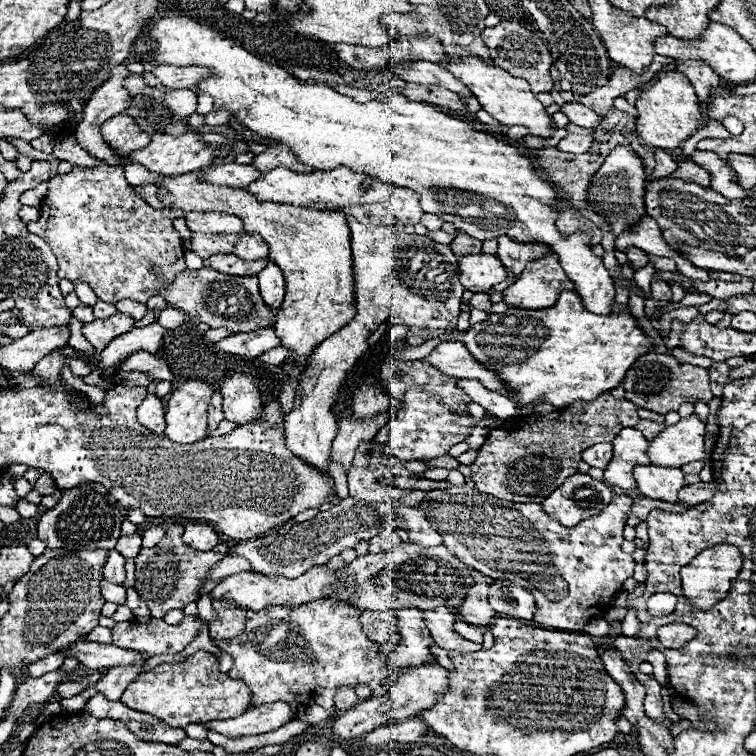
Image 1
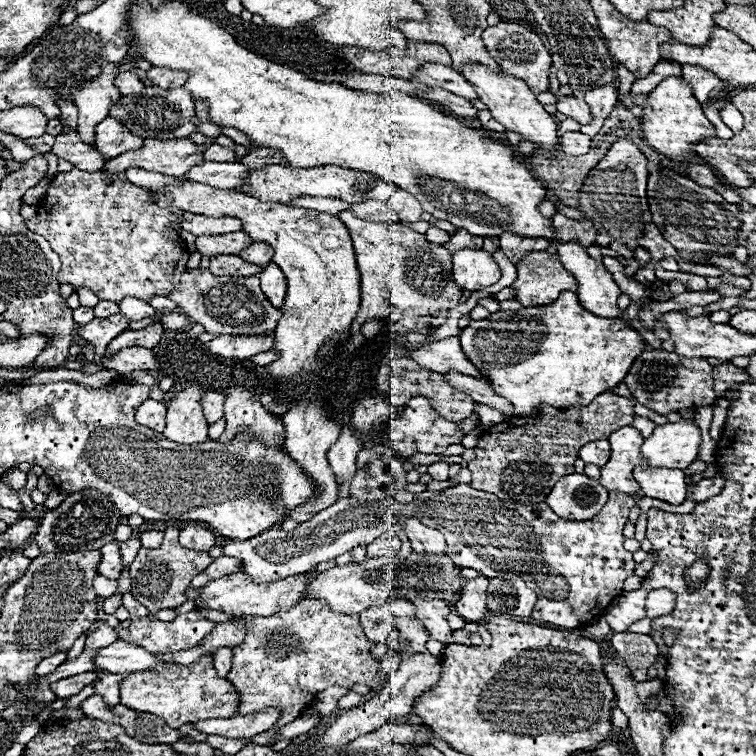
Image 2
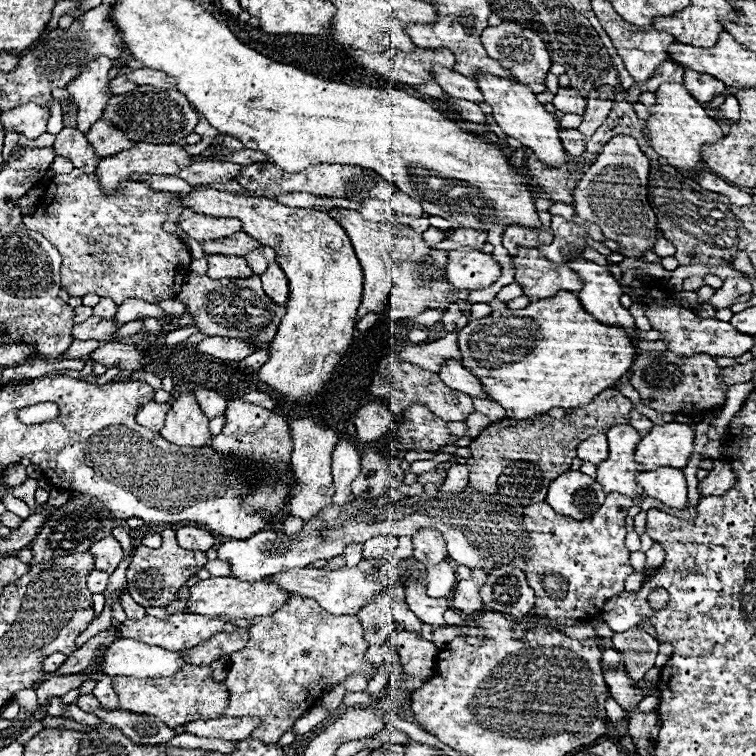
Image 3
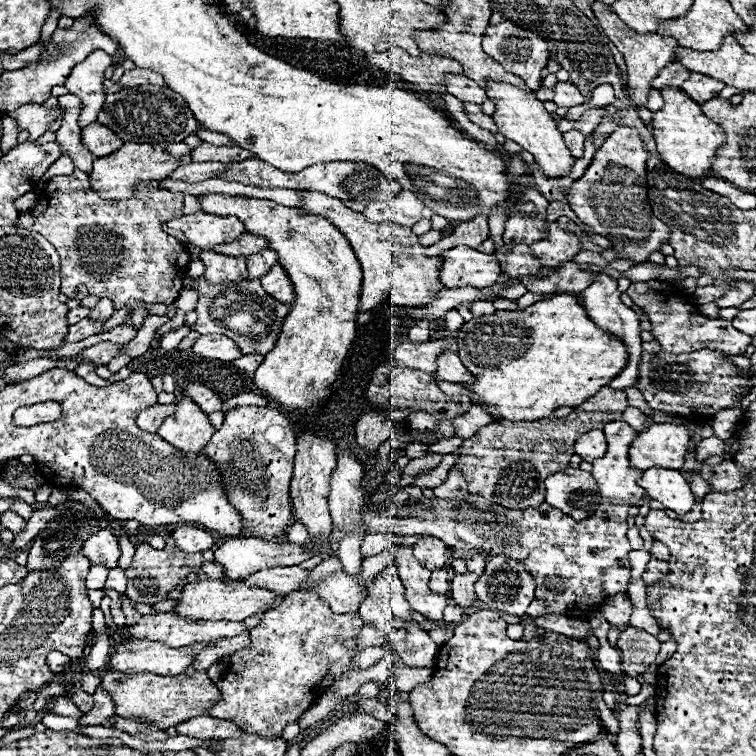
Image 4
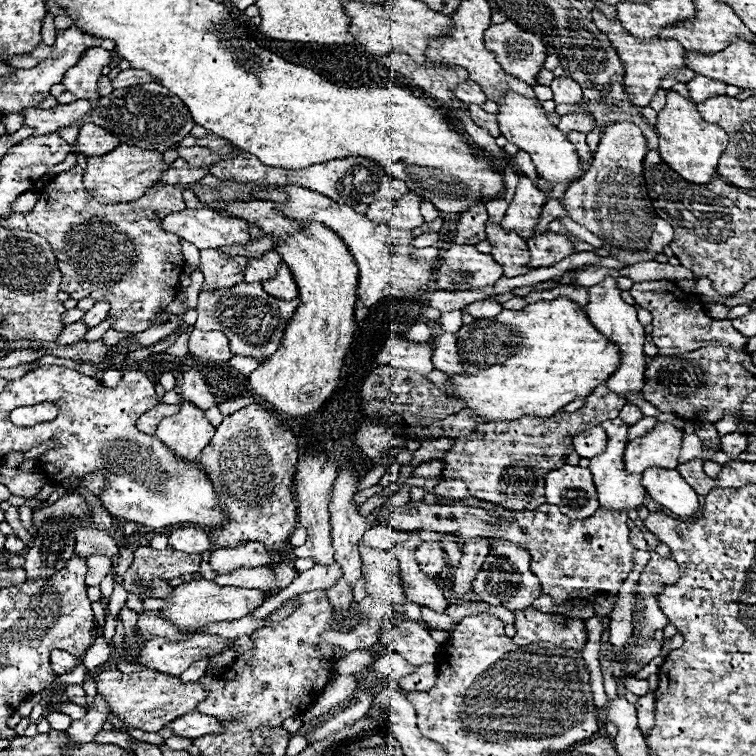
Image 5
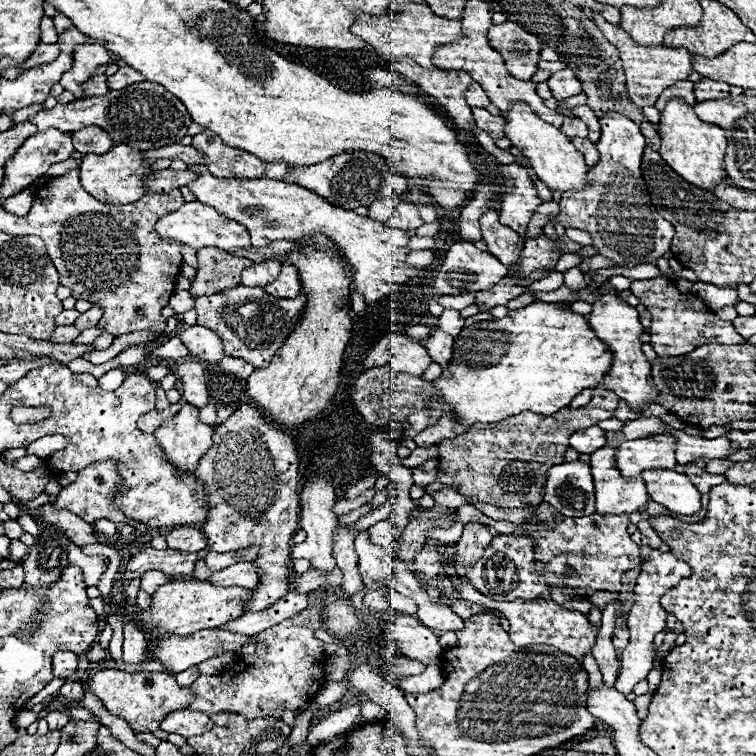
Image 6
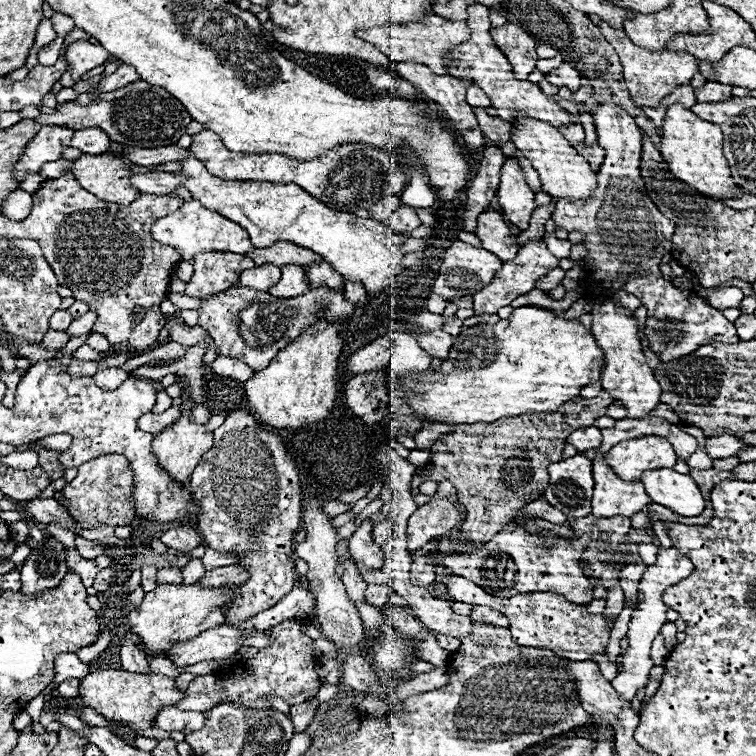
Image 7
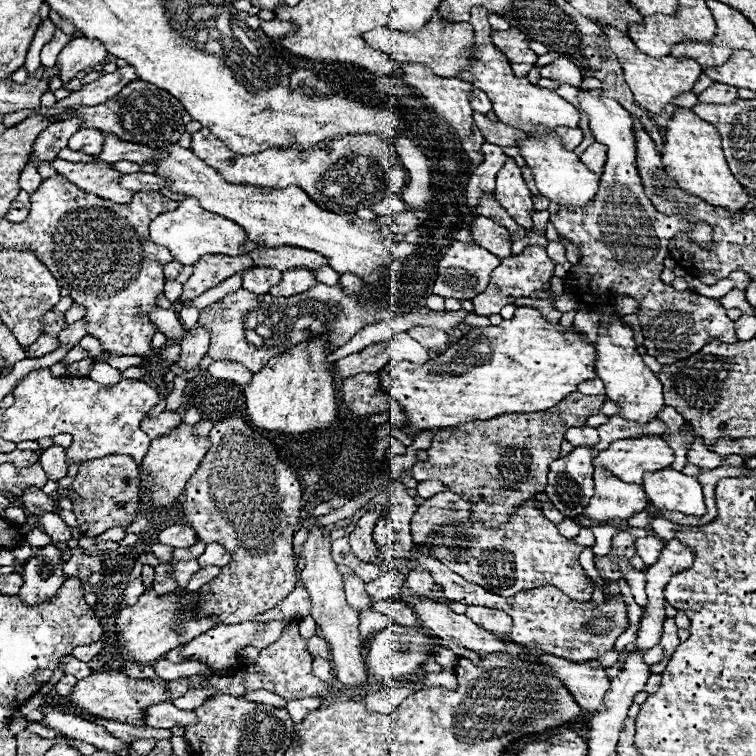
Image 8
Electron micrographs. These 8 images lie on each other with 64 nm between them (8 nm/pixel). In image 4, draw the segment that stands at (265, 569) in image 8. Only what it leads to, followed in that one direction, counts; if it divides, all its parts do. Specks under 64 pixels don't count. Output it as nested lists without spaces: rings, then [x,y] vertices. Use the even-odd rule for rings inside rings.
[[[236,406],[226,412],[224,424],[210,442],[206,444],[204,452],[214,460],[224,476],[228,500],[236,506],[236,510],[244,518],[244,536],[262,536],[262,538],[280,538],[284,536],[292,518],[292,504],[290,504],[290,478],[296,454],[296,436],[288,420],[274,408],[260,408],[260,406]]]

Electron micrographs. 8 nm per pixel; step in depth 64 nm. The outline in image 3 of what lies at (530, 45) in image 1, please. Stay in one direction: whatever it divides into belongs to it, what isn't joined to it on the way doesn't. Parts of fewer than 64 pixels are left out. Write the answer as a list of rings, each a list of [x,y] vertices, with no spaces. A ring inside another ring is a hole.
[[[502,22],[498,26],[488,26],[482,32],[482,44],[490,58],[498,60],[506,70],[510,70],[516,80],[522,80],[526,86],[530,86],[534,94],[540,94],[546,90],[546,76],[552,66],[552,58],[538,34],[514,22]]]

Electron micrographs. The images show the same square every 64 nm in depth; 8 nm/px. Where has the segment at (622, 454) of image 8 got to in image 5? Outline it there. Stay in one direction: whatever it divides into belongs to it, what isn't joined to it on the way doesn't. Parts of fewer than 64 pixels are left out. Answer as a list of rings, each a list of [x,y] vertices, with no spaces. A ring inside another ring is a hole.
[[[658,422],[650,432],[626,444],[624,466],[628,472],[644,472],[650,466],[676,468],[680,464],[684,430]]]

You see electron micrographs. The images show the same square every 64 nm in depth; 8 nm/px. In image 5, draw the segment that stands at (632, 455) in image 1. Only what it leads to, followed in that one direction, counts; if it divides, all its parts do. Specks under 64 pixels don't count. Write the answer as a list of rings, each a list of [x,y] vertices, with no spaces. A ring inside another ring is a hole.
[[[620,418],[606,420],[602,428],[608,434],[608,448],[602,452],[602,456],[596,456],[590,460],[590,470],[594,476],[594,484],[598,490],[600,506],[606,506],[610,510],[632,510],[644,504],[646,490],[640,486],[640,474],[630,474],[624,470],[624,448],[628,442],[628,424],[624,424]]]

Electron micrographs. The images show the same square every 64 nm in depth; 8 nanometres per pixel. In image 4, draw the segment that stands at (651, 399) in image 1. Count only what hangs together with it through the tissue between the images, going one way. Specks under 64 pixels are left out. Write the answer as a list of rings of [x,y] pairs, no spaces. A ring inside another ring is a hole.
[[[698,350],[690,354],[642,352],[636,388],[644,394],[644,400],[652,410],[710,420],[718,410],[730,408],[738,400],[738,394],[748,390],[748,378],[736,374],[738,368],[726,360],[726,354],[710,350]]]

